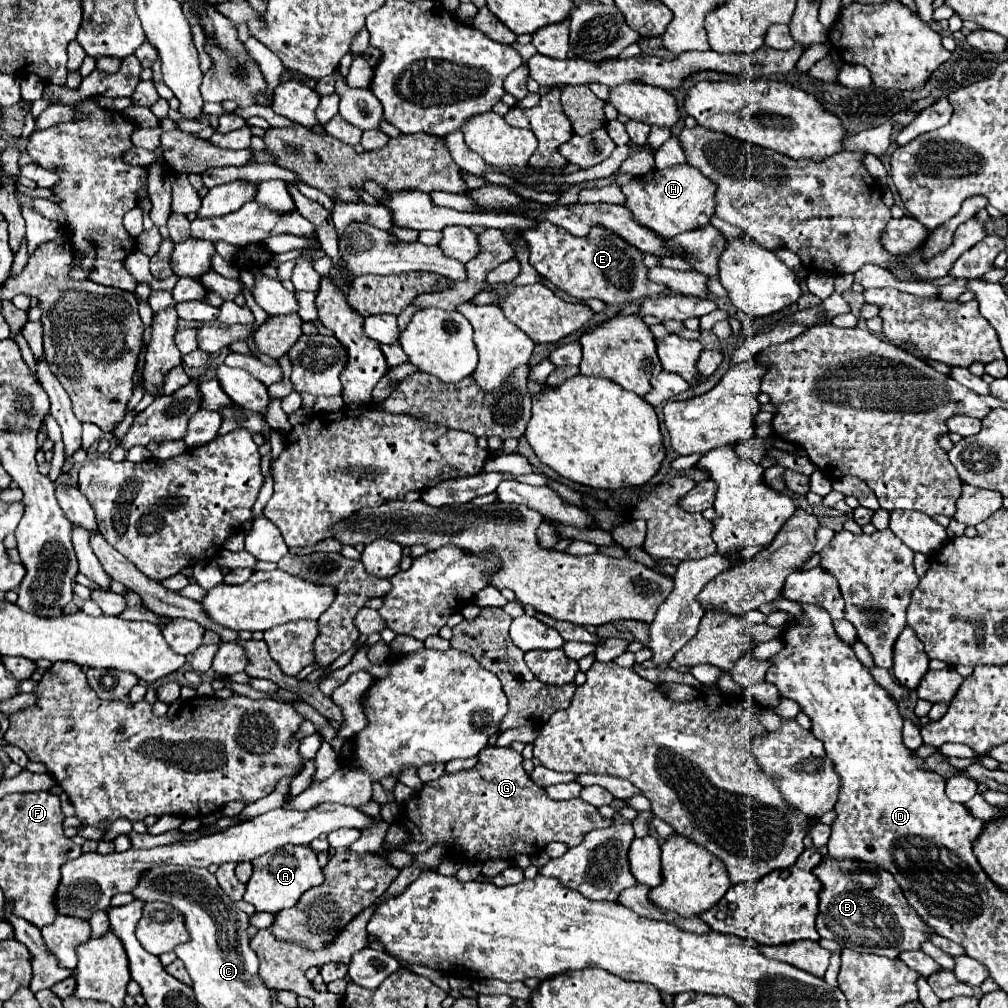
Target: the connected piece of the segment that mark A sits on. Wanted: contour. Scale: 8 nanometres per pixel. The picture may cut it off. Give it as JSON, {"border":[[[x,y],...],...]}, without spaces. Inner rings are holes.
{"border":[[[285,845],[281,849],[277,849],[271,855],[269,861],[269,853],[257,857],[253,861],[253,875],[247,881],[247,891],[245,891],[245,901],[255,905],[257,911],[267,911],[267,913],[279,913],[283,909],[293,907],[299,897],[311,889],[323,883],[323,871],[317,863],[317,853],[311,847],[305,845]]]}

